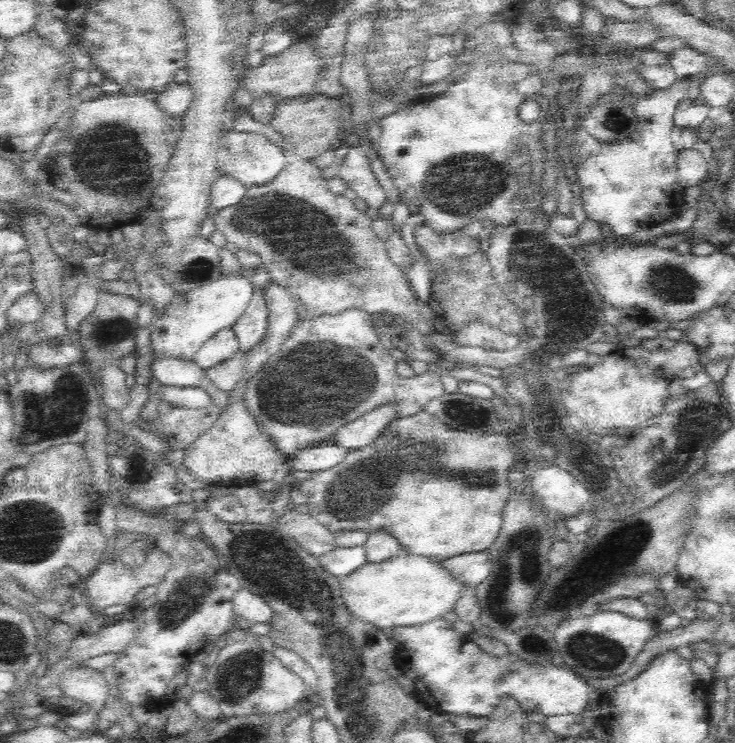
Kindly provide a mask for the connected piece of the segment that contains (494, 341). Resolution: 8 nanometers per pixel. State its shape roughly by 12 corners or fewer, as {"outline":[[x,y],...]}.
{"outline":[[470,322],[454,334],[456,346],[514,350],[520,336],[484,322]]}

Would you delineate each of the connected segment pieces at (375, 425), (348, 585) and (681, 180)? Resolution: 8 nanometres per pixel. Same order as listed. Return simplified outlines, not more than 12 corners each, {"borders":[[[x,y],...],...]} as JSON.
{"borders":[[[394,404],[378,406],[336,432],[336,444],[364,448],[396,418]],[[404,552],[340,578],[350,614],[390,634],[452,612],[466,586]],[[698,150],[678,156],[678,186],[698,186],[712,174]]]}

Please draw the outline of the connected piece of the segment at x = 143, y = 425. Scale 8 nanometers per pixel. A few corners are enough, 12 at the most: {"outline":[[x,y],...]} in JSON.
{"outline":[[214,402],[174,408],[158,424],[140,420],[140,432],[168,442],[172,452],[192,446],[220,414]]}

